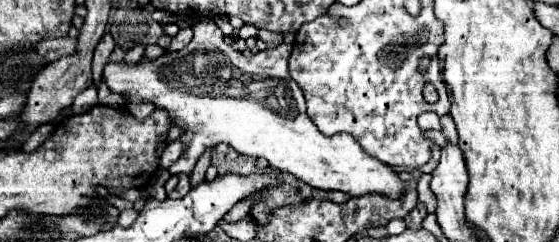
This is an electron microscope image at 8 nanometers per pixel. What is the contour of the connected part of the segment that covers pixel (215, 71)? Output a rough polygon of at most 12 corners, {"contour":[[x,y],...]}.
{"contour":[[207,19],[181,51],[103,81],[183,131],[171,175],[227,143],[315,189],[399,197],[351,135],[325,137],[291,45],[247,59]]}

